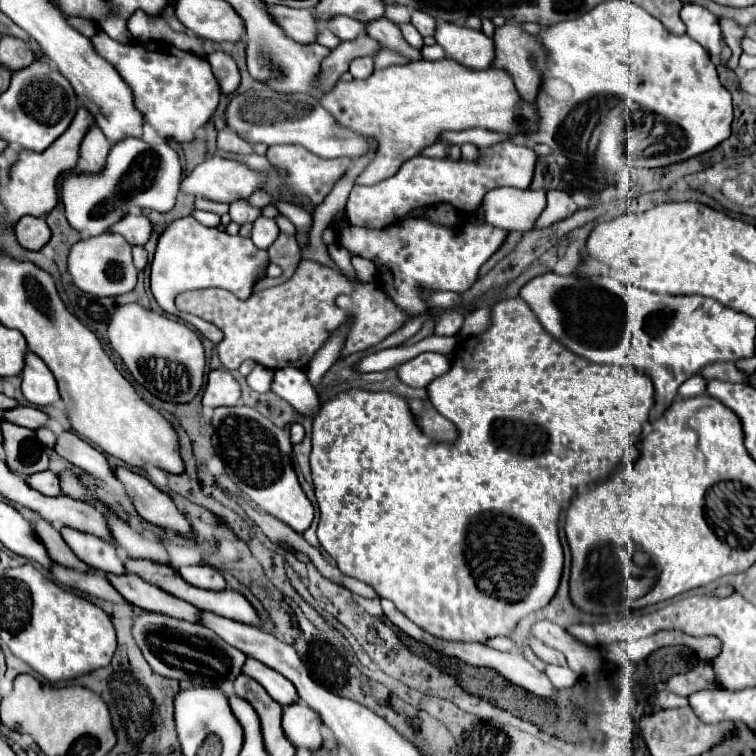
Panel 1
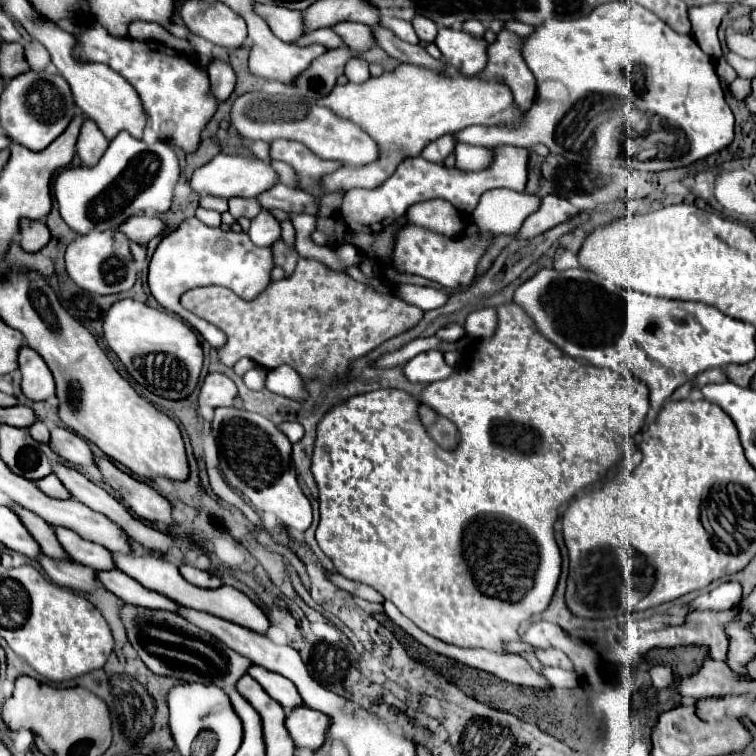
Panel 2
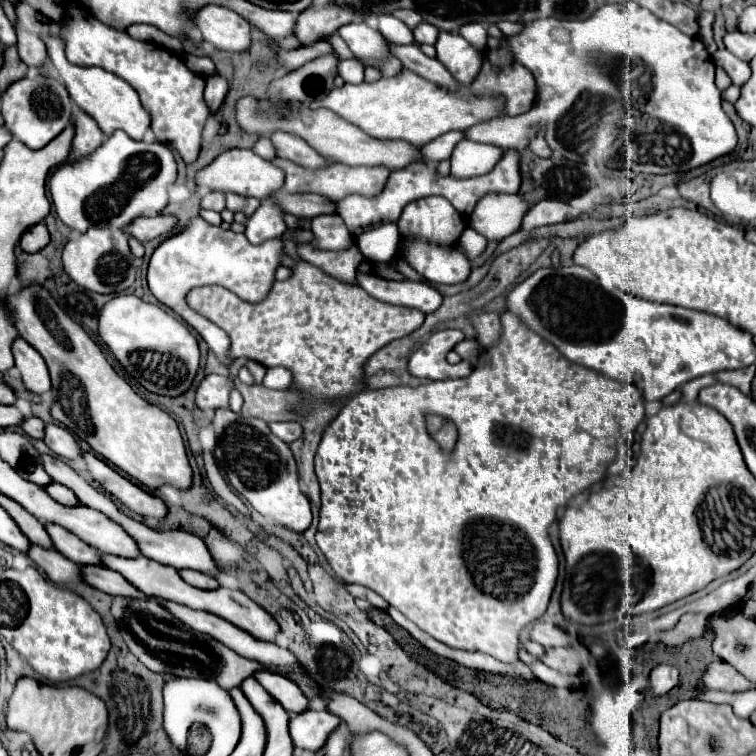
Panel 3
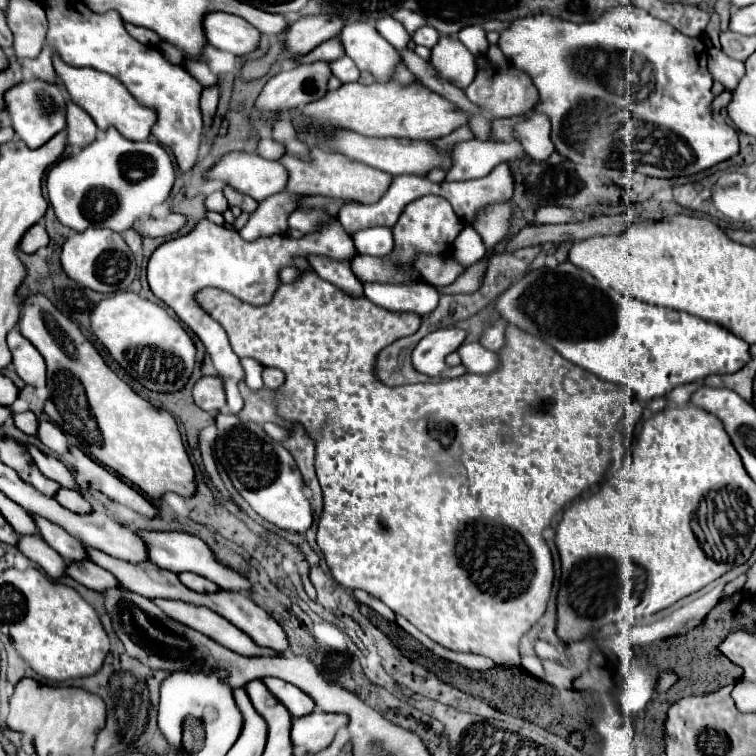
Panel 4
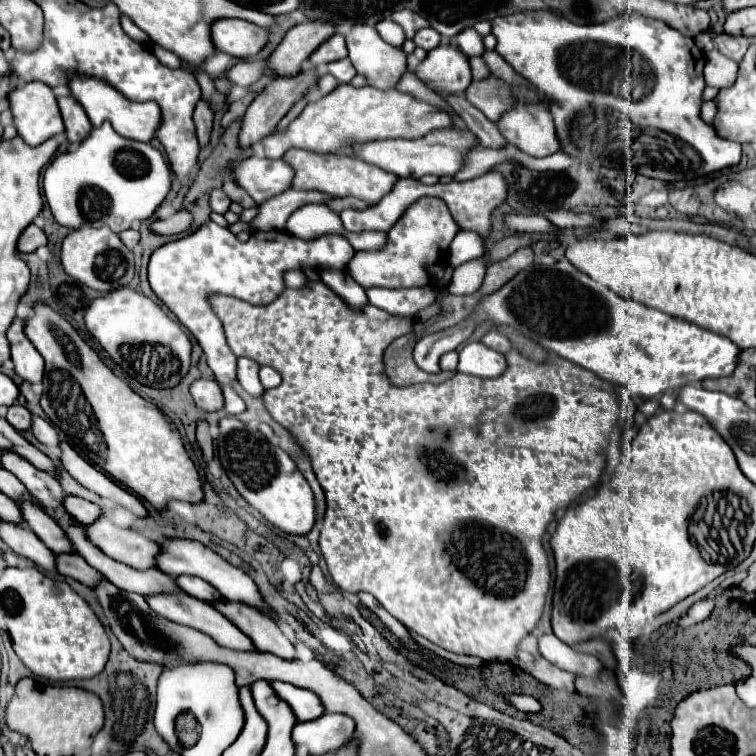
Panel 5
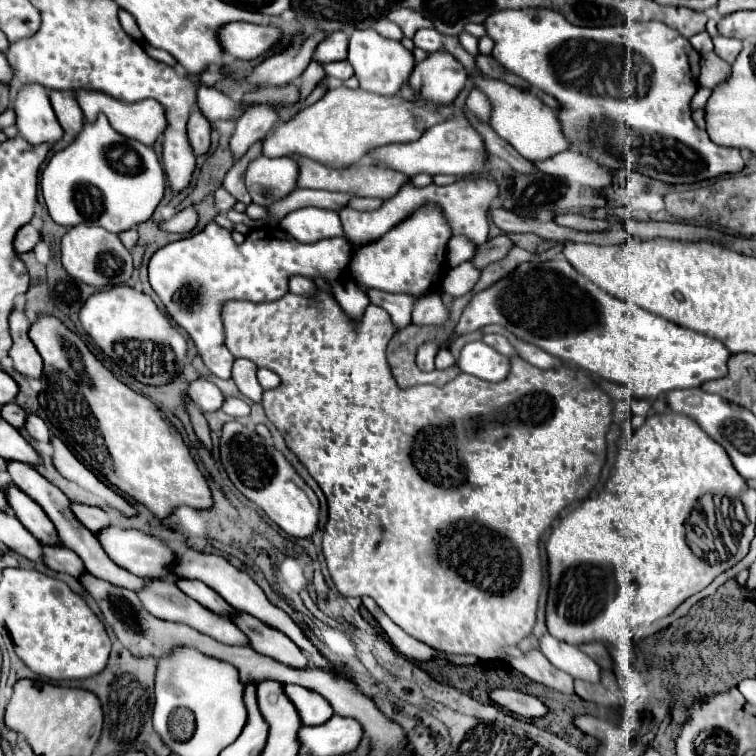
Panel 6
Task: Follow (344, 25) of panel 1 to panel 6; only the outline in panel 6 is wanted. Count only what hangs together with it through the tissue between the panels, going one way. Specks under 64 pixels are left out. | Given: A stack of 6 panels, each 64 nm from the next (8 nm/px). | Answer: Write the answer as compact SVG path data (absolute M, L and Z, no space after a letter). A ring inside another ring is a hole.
M366 28L366 30L354 30L350 34L348 42L348 62L354 66L354 72L360 80L360 88L392 96L400 92L400 86L408 80L412 68L414 68L414 56L408 52L400 42L382 38L376 30Z

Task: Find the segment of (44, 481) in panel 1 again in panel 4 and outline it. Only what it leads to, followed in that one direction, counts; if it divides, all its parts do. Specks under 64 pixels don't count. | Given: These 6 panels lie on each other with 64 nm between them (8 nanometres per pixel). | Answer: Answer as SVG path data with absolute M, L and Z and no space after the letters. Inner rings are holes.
M60 488L54 498L64 506L64 508L70 508L72 512L78 512L78 514L86 514L86 512L92 512L92 504L88 504L86 500L82 500L82 496L76 492L76 490L68 490L68 488Z

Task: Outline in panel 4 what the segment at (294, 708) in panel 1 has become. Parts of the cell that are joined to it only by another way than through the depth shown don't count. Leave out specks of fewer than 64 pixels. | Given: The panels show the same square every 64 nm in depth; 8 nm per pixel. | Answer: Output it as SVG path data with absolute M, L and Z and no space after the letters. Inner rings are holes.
M310 712L308 716L294 718L292 722L292 744L306 748L306 752L316 754L328 748L334 740L334 734L348 724L344 714L328 712Z

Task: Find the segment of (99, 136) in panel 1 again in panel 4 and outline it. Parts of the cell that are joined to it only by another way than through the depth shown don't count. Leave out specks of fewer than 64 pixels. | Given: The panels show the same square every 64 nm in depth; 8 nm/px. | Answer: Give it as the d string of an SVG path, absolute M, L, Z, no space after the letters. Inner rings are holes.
M68 102L68 144L82 150L86 144L92 144L98 136L94 120L76 104Z

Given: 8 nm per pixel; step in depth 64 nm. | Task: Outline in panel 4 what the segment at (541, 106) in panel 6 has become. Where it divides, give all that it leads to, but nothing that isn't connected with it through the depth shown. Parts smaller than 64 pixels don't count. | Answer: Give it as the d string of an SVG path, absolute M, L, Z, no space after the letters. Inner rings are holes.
M526 114L526 120L516 124L518 142L522 142L526 154L534 160L548 160L554 152L554 144L550 140L550 120L542 114Z

